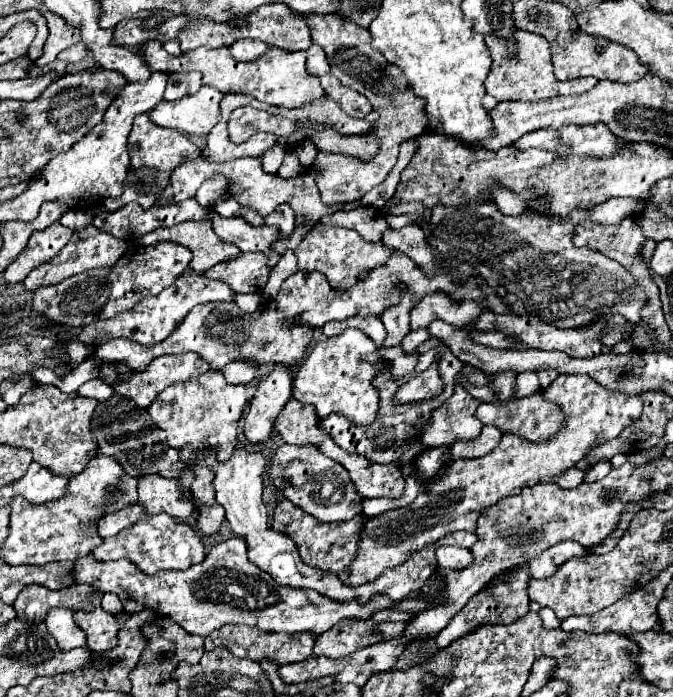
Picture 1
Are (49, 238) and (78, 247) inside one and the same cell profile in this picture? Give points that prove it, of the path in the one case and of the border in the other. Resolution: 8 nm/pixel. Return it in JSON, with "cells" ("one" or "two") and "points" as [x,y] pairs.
{"cells":"two","points":[[30,273],[37,269],[37,266],[53,261],[53,258],[56,258],[57,254],[67,246],[69,240],[73,237],[74,231]]}

